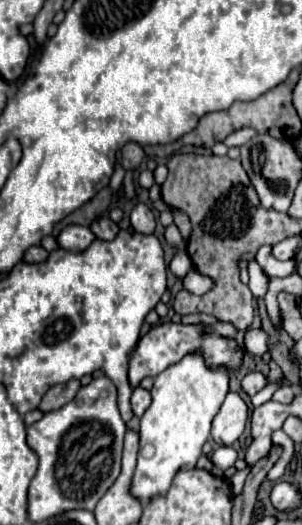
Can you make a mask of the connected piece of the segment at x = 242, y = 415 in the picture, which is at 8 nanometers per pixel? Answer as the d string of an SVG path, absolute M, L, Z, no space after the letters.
M229 392L221 410L213 418L211 436L217 444L231 446L245 430L245 422L249 418L249 410L245 400L237 392Z

